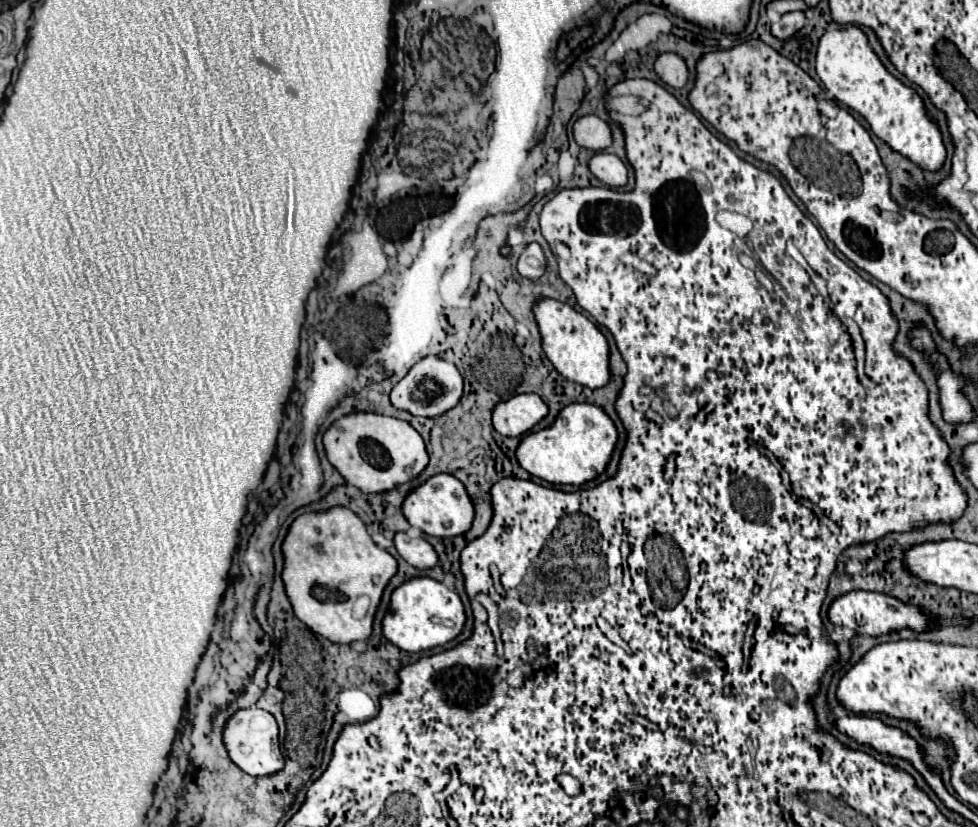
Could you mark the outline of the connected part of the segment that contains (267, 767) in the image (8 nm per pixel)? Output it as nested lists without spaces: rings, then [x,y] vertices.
[[[256,706],[238,710],[224,726],[224,744],[226,750],[236,766],[240,766],[246,774],[258,778],[258,776],[270,776],[284,768],[284,756],[280,752],[280,740],[278,740],[278,724],[270,712],[264,712]]]

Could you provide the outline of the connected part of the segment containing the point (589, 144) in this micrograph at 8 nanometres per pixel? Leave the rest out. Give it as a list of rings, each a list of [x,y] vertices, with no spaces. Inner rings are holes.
[[[590,114],[590,116],[580,118],[574,124],[574,138],[580,146],[594,150],[594,152],[600,152],[612,144],[612,130],[610,130],[608,122]]]

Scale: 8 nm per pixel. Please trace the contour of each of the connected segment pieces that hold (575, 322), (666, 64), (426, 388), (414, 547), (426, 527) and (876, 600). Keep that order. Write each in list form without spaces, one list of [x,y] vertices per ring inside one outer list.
[[[544,298],[536,302],[534,316],[542,334],[542,348],[554,368],[568,378],[570,382],[576,382],[580,386],[588,386],[592,390],[602,388],[610,380],[610,346],[606,336],[596,328],[594,322],[590,322],[584,314],[576,312],[568,304],[562,304],[558,300]]]
[[[660,54],[654,68],[662,82],[668,86],[682,88],[688,84],[688,66],[678,54]]]
[[[426,356],[420,360],[392,390],[390,400],[394,408],[406,410],[412,416],[424,416],[424,418],[436,418],[444,412],[456,408],[464,396],[464,378],[458,372],[458,368],[442,358]]]
[[[398,532],[396,538],[394,538],[394,544],[396,544],[396,550],[398,554],[412,566],[416,566],[418,570],[428,570],[428,568],[434,568],[438,564],[438,554],[436,550],[432,548],[430,542],[426,542],[424,538],[408,538],[408,534],[404,532]]]
[[[436,474],[428,482],[418,486],[412,494],[408,494],[402,510],[404,510],[406,520],[414,528],[420,528],[424,534],[436,536],[436,538],[462,536],[472,528],[472,520],[474,520],[472,498],[468,496],[464,484],[450,474]]]
[[[862,590],[838,596],[828,610],[828,618],[836,626],[844,626],[866,636],[882,636],[888,632],[896,632],[900,628],[912,628],[914,632],[924,632],[924,628],[928,628],[928,616],[924,616],[920,608],[904,604],[898,598],[892,598],[888,594],[862,592]]]

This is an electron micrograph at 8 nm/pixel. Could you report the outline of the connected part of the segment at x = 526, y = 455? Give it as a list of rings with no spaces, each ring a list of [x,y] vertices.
[[[576,402],[566,406],[550,428],[522,438],[516,450],[516,458],[520,466],[536,478],[542,478],[550,484],[580,486],[594,480],[606,470],[608,462],[612,460],[616,442],[618,428],[612,418],[600,406]]]

